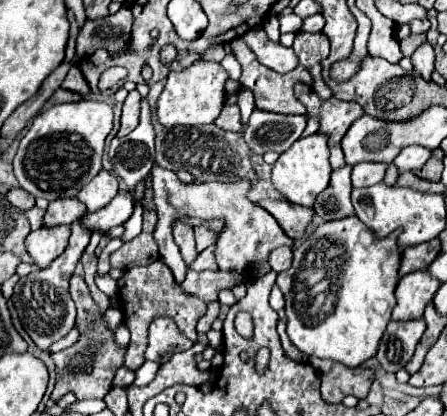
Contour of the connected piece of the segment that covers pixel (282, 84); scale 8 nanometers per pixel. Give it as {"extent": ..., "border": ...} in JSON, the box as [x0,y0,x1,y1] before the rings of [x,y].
{"extent":[230,38,312,114],"border":[[[236,38],[234,42],[230,42],[232,50],[234,50],[234,56],[236,60],[240,62],[242,66],[242,84],[248,86],[252,92],[254,92],[254,98],[256,98],[256,106],[260,110],[266,110],[266,112],[278,112],[278,114],[306,114],[306,108],[296,100],[294,92],[292,92],[292,86],[296,82],[306,82],[306,84],[312,84],[310,80],[310,74],[306,74],[306,70],[302,66],[298,66],[294,72],[288,72],[288,74],[274,74],[274,70],[262,66],[254,52],[244,44],[242,38]]]}

